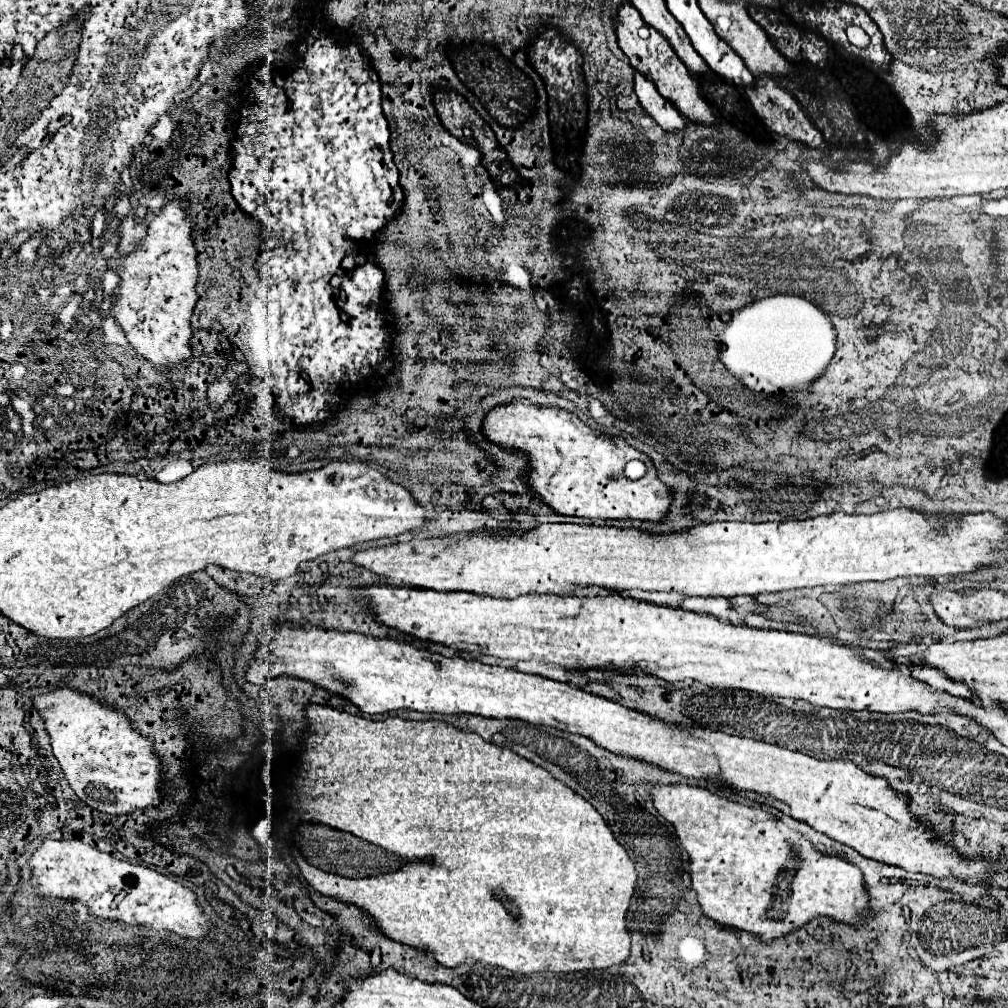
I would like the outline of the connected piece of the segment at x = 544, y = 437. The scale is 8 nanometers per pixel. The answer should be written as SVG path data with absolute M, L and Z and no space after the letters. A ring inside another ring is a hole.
M521 399L493 409L483 421L483 431L491 441L529 455L531 473L527 483L555 513L589 519L661 521L669 509L671 493L657 479L647 455L617 437L595 433L569 411L541 409ZM629 459L641 459L647 465L647 473L637 481L627 479L623 473Z

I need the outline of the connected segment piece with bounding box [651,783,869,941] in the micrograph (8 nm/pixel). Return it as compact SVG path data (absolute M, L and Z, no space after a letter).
M685 783L653 787L651 797L655 809L673 823L683 849L689 853L693 891L697 891L703 911L717 923L755 933L761 941L771 941L779 935L795 931L819 915L843 923L855 923L855 917L869 909L863 873L853 863L839 857L821 855L801 833L785 827L769 813L739 805L735 801L717 797L707 789L689 787Z

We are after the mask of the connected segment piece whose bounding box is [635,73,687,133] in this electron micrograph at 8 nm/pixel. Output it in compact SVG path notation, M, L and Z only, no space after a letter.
M635 73L635 93L639 97L639 103L647 111L647 115L651 115L667 133L683 131L687 127L685 119L675 109L675 105L665 97L661 97L655 85L641 73Z

